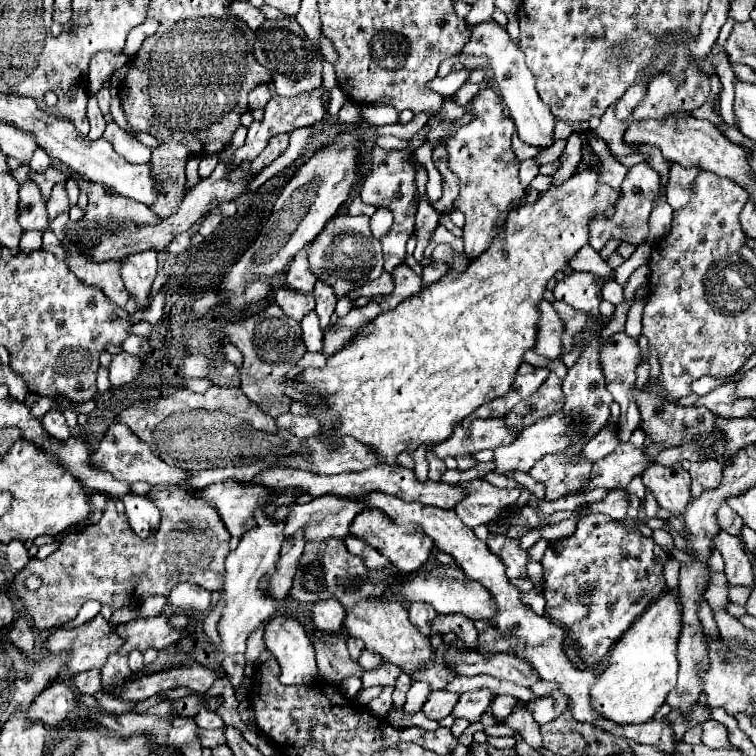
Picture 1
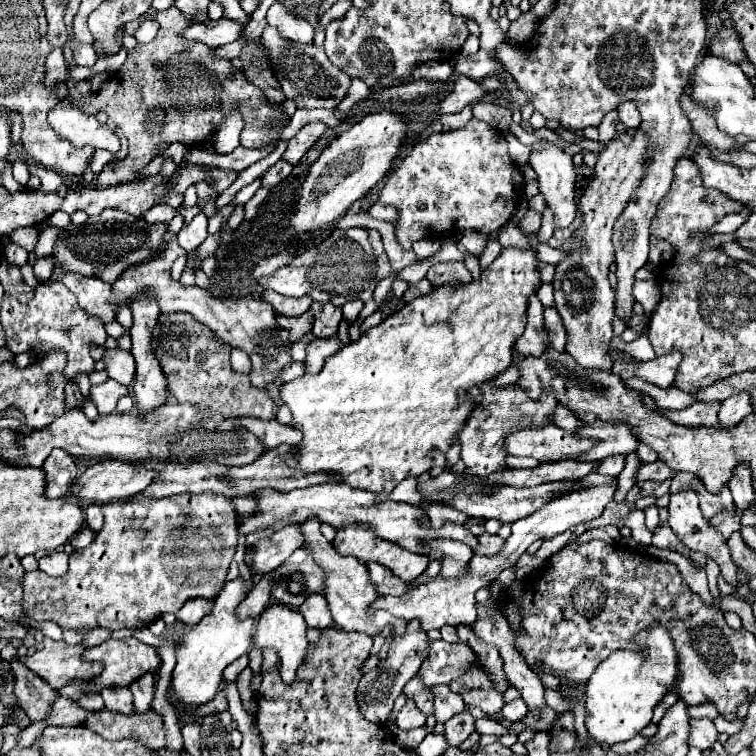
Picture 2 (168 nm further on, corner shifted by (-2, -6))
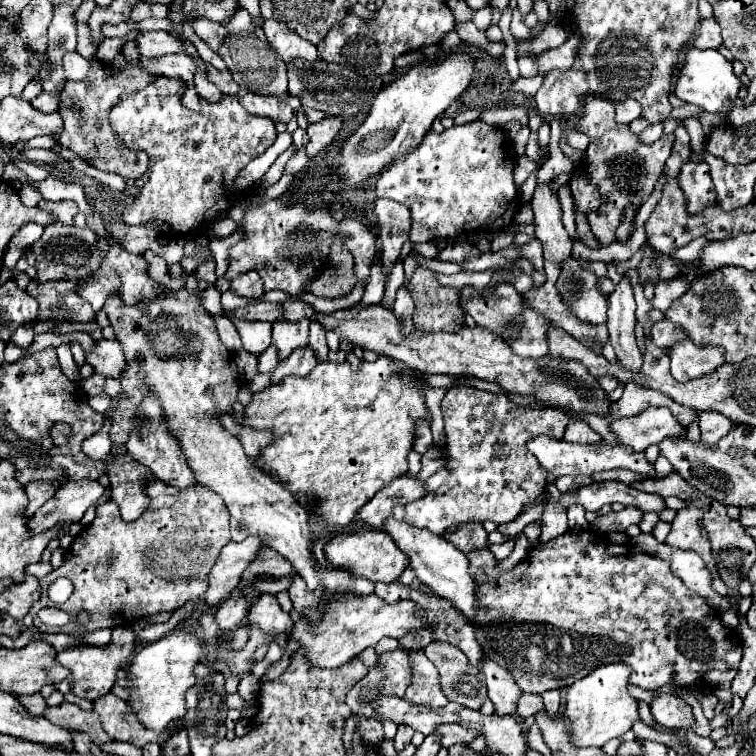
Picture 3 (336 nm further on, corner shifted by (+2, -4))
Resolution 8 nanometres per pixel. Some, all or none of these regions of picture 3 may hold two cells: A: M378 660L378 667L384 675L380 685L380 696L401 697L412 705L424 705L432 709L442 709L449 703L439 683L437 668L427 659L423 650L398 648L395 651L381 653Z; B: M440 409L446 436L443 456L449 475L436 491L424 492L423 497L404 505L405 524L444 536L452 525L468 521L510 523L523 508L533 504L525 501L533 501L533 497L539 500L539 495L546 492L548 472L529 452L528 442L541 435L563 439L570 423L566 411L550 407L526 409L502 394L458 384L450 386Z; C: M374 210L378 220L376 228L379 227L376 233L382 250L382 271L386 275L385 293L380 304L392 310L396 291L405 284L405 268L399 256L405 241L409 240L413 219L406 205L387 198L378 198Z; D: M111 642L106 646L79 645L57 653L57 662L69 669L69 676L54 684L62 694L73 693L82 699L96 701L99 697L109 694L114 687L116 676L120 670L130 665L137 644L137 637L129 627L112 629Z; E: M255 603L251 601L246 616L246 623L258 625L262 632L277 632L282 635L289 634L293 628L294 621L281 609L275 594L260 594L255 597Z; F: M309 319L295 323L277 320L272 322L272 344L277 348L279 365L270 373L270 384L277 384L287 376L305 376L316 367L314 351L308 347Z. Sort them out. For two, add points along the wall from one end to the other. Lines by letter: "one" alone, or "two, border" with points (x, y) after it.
A: two, border (403, 650), (408, 654), (411, 666), (411, 676), (404, 690), (404, 697)
B: one
C: two, border (399, 259), (392, 265), (387, 278)
D: one
E: one
F: two, border (307, 346), (295, 348), (280, 360)

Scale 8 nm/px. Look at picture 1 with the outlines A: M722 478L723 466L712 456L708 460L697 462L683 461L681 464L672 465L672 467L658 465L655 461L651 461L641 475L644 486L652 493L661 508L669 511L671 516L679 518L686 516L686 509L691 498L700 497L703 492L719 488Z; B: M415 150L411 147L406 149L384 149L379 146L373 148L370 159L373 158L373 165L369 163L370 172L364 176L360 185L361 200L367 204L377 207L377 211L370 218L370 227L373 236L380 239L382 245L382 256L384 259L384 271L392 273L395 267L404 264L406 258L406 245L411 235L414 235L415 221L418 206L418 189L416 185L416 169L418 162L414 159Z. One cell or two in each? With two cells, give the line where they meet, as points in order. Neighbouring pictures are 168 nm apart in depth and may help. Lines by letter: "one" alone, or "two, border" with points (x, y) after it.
A: two, border (681, 464), (689, 475), (689, 489), (692, 497)
B: two, border (377, 208), (384, 207), (392, 217), (387, 231), (379, 238)

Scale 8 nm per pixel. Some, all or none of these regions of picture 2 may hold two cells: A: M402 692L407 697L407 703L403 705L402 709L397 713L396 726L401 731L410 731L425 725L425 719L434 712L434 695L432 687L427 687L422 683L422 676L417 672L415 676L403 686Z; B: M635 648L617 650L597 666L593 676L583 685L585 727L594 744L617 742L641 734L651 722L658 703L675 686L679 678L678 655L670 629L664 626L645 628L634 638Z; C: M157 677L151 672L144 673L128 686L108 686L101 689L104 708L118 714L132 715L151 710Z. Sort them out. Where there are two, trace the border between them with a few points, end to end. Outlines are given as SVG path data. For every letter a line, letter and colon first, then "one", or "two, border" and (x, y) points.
A: two, border (407, 698), (409, 697), (426, 717)
B: one
C: two, border (127, 686), (130, 688), (134, 711)

